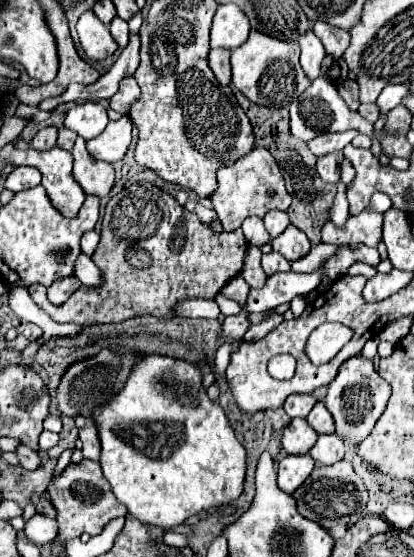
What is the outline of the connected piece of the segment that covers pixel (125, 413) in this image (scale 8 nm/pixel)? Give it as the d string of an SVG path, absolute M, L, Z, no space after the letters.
M143 353L129 373L123 389L91 415L101 441L101 469L115 497L141 523L171 529L191 515L233 503L245 481L245 449L237 441L223 407L207 397L203 373L197 363L159 353Z

